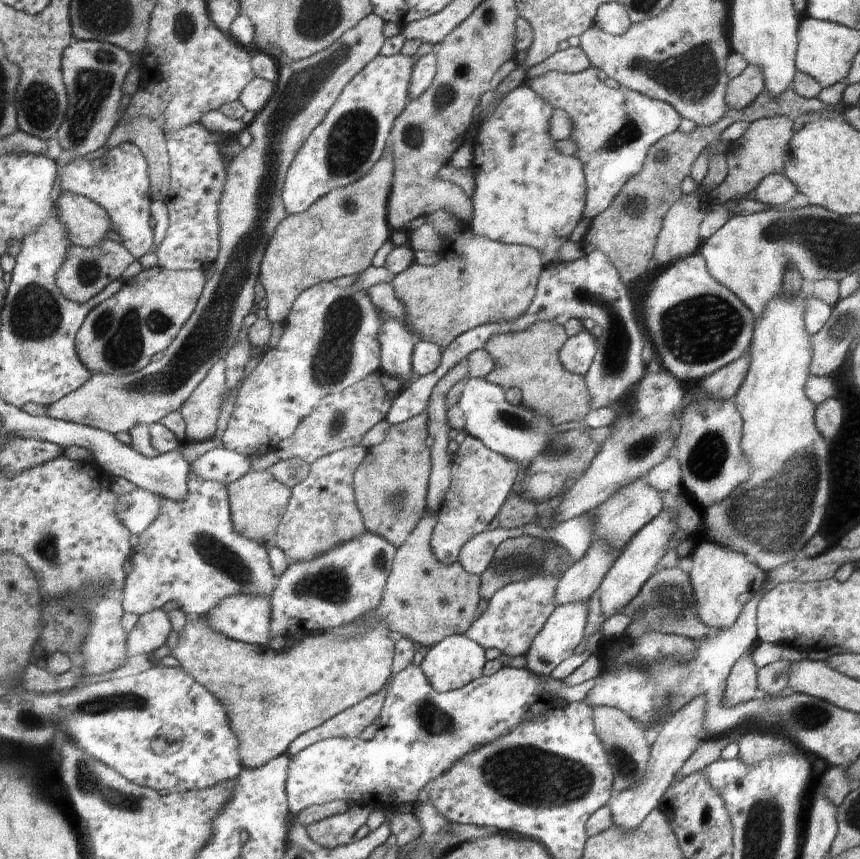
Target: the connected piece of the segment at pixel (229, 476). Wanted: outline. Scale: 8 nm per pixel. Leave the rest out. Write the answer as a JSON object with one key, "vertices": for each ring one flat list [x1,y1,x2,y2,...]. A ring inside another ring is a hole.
{"vertices":[[225,445,206,453,191,463,191,472,206,481,217,481,229,486,251,470,251,456,244,455]]}

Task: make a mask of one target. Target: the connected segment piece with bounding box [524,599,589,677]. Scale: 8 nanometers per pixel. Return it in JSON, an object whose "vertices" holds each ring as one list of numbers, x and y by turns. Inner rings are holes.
{"vertices":[[589,599,570,602,555,608,555,612,539,633,529,652,524,655,529,671,541,676,551,676,552,671,567,658,574,656,574,651,584,639,584,629,588,622]]}

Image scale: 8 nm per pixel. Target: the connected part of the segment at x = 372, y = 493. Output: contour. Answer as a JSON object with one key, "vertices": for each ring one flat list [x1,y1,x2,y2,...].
{"vertices":[[426,412,407,419,405,422,390,425,386,430,383,442,365,450,362,463,353,475,353,494,355,504,360,512,364,527,370,533,376,533,399,548,412,536,412,532,426,515,427,487,430,480,430,456,424,440,428,438,430,426,426,426]]}

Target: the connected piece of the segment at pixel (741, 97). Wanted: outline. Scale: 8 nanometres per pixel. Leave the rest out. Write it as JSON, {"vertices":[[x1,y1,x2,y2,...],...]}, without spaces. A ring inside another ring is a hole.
{"vertices":[[747,64,747,69,727,85,727,105,737,109,747,108,765,88,764,73,758,65]]}

